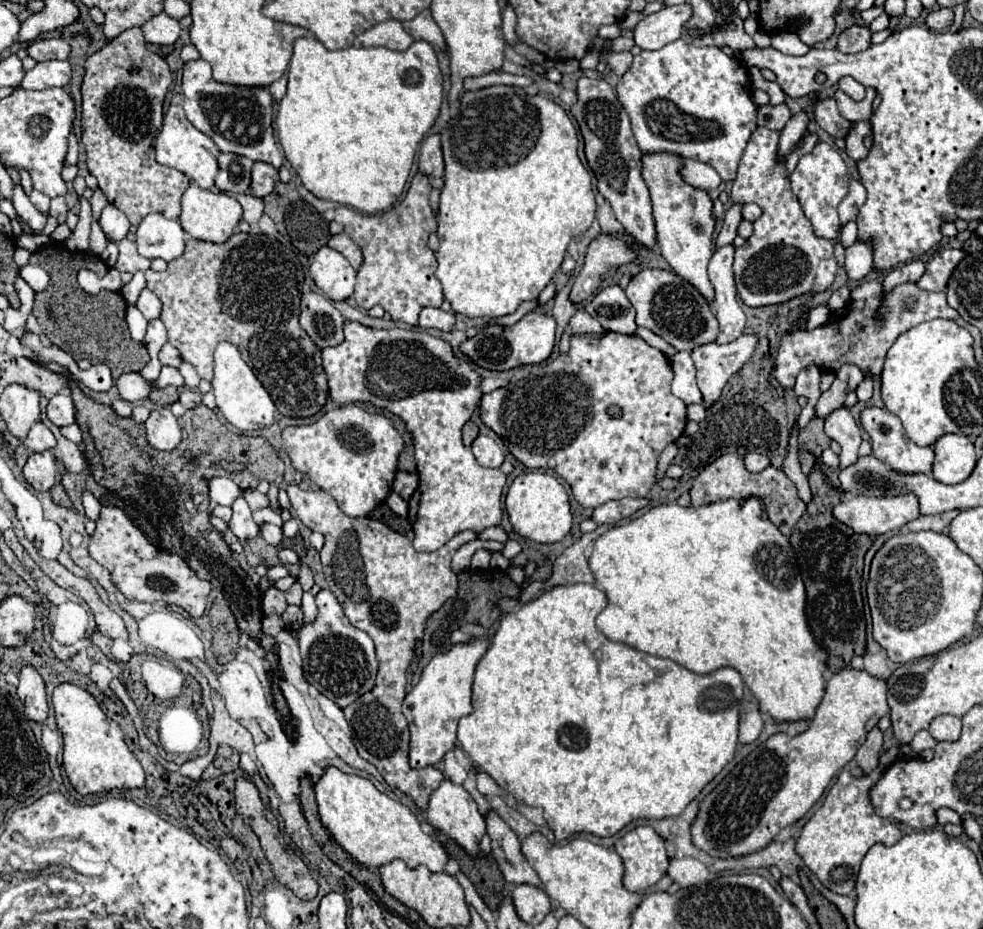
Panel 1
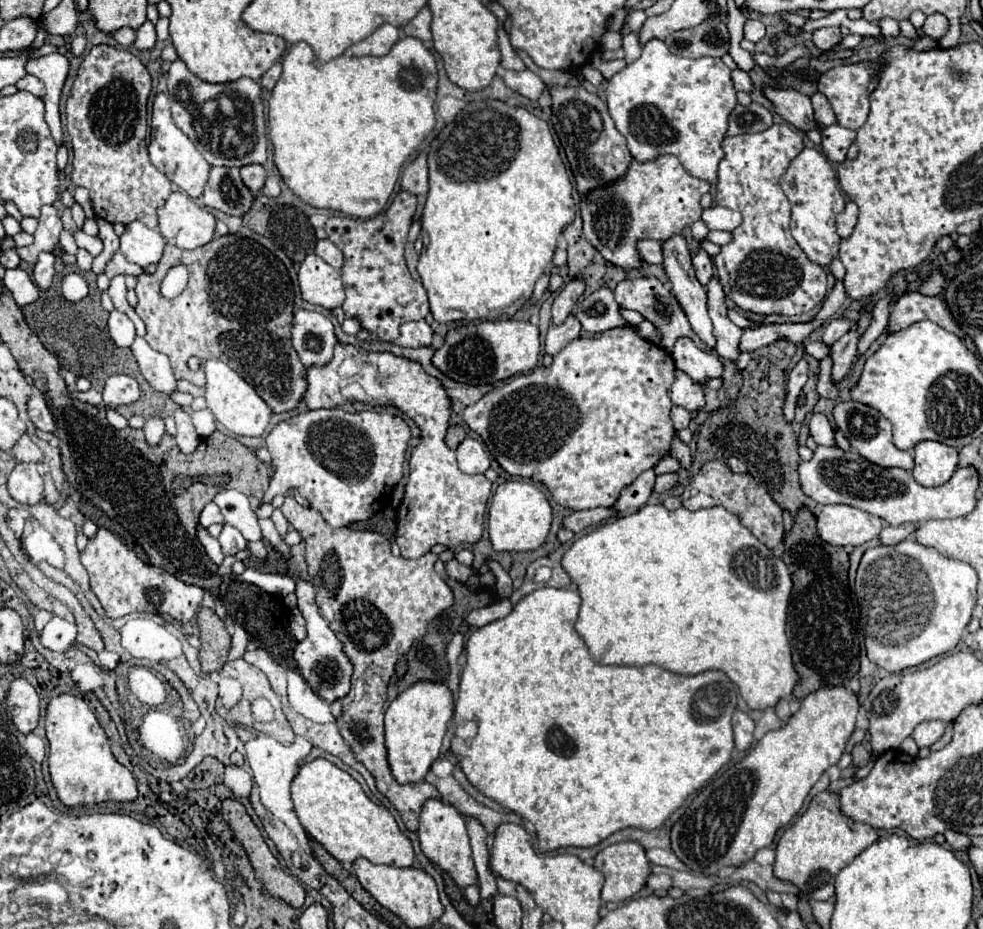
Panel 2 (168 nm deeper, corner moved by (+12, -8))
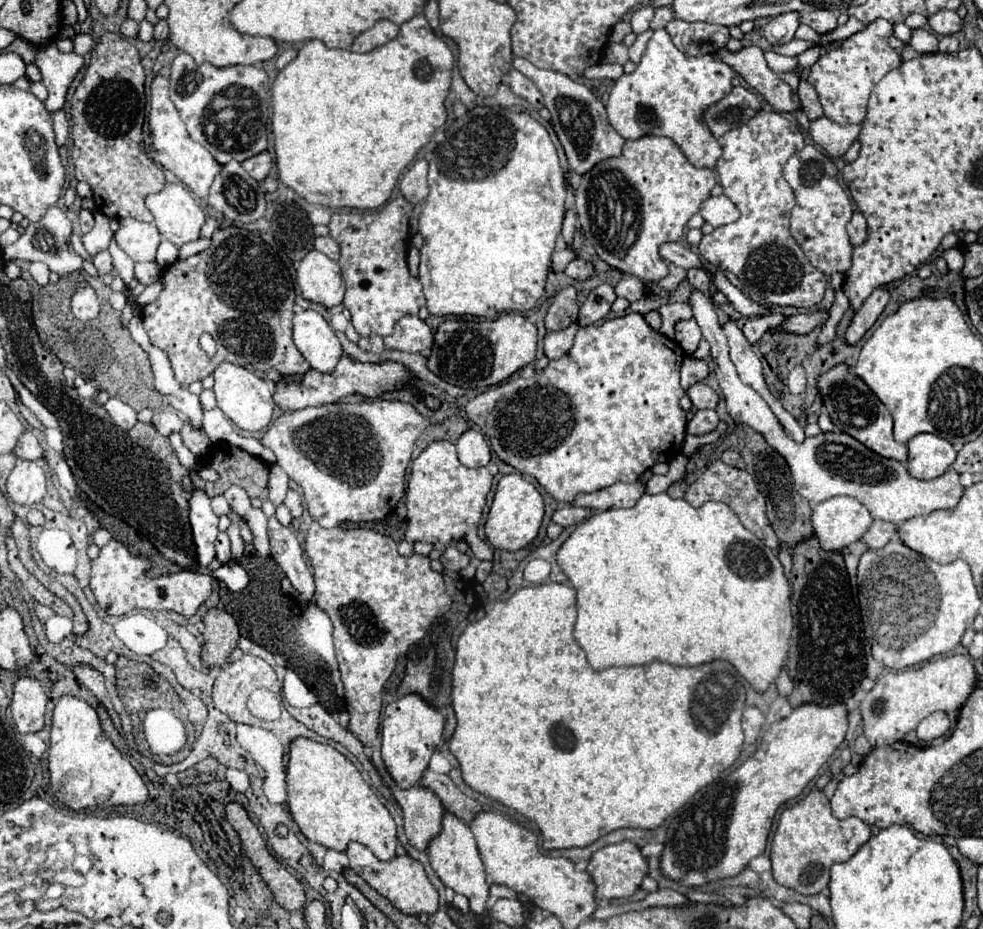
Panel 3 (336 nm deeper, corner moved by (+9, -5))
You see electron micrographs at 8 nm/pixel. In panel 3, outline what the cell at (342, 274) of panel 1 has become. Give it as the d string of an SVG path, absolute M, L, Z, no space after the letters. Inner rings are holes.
M319 250L307 252L307 256L297 264L297 282L303 298L311 302L327 308L343 302L345 282L341 278L341 268Z

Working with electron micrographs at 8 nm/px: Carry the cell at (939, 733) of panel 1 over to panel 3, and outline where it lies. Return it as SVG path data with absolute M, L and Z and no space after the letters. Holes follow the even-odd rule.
M935 712L935 714L929 714L927 718L921 720L921 724L917 726L917 736L925 742L931 742L939 736L945 734L945 730L949 728L949 718L945 712Z

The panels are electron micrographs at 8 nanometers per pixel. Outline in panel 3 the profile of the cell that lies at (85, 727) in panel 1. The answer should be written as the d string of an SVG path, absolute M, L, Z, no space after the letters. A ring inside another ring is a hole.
M63 696L53 710L49 772L55 796L71 810L91 808L93 800L99 800L103 806L131 806L147 800L147 788L141 776L105 736L95 708L73 696Z

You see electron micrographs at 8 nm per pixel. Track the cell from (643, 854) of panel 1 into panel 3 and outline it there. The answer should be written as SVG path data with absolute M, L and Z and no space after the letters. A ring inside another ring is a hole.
M623 840L597 850L589 860L587 872L597 884L595 896L599 900L629 898L647 874L647 860L631 840Z

